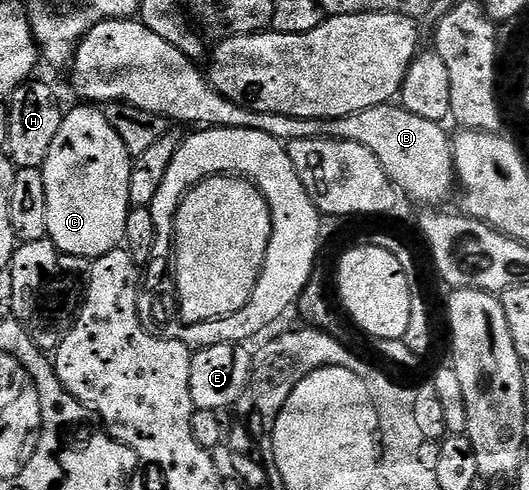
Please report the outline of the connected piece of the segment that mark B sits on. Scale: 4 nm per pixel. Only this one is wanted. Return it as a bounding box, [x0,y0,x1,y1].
[70,18,456,207]

